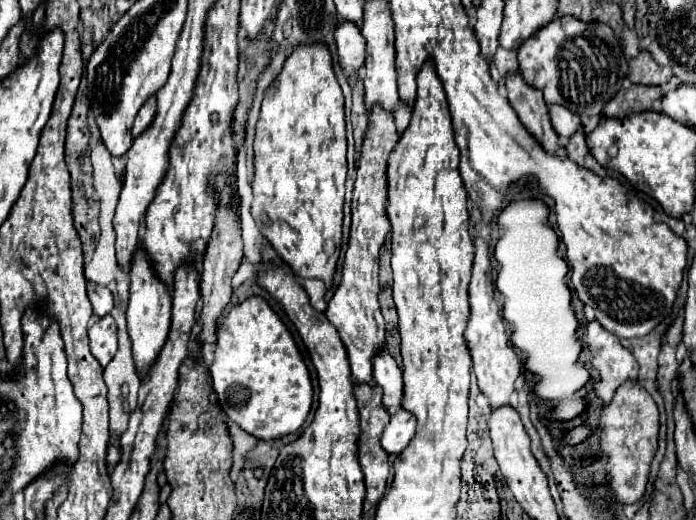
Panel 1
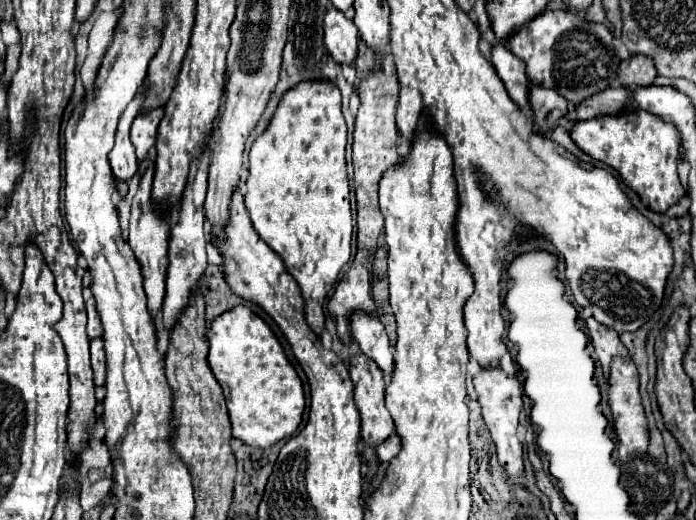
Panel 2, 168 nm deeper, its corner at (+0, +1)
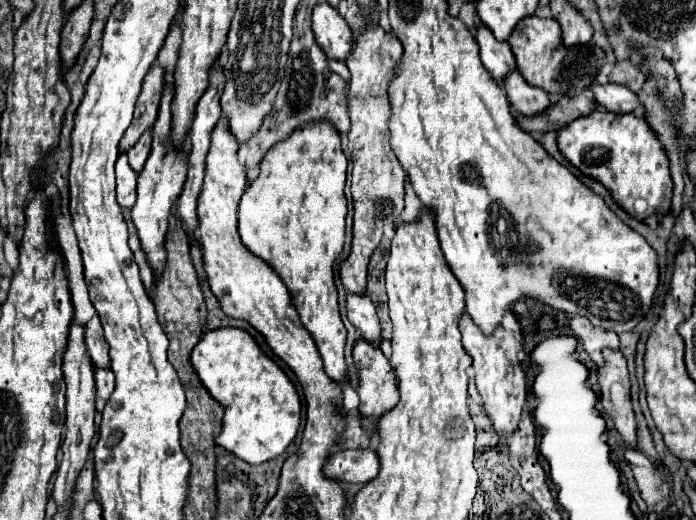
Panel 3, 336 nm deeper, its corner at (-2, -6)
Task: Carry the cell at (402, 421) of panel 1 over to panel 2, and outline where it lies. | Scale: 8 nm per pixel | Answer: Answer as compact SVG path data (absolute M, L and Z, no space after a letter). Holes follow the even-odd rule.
M391 435L387 441L383 441L381 445L375 447L379 463L385 463L385 461L391 461L393 457L397 457L399 449L401 449L401 439L397 435Z

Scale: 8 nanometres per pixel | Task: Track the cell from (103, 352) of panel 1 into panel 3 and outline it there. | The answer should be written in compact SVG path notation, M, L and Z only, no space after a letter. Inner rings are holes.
M95 368L95 394L97 394L97 410L101 412L107 398L111 396L115 386L115 376L109 368Z

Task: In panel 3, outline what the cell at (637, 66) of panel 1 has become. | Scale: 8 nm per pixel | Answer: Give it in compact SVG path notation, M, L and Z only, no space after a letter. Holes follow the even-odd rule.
M623 60L623 62L617 62L613 72L609 74L609 82L615 82L615 84L621 84L621 86L627 86L631 88L633 92L639 92L643 88L643 82L647 80L647 74L637 66L633 64L631 60Z

